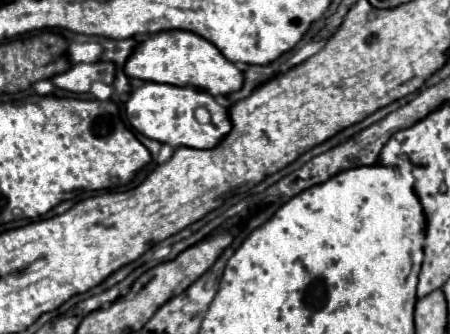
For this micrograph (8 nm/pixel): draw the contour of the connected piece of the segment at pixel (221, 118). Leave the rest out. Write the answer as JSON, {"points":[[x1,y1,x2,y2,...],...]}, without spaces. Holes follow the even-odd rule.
{"points":[[144,82,142,86,134,88,130,100,126,102,126,116,134,130,140,134,170,144,172,148,196,148,196,150,210,150,216,148,222,138,232,130,232,122,228,116,228,110,220,106,212,94,200,92,190,86,170,86,170,84,156,84,156,82],[198,108,206,108,210,112,210,122,200,124,194,116]]}

